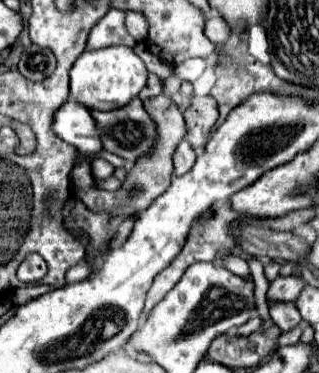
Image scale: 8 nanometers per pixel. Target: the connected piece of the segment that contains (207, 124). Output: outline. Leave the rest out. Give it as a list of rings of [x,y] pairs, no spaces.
[[[211,95],[207,97],[193,97],[189,109],[185,111],[185,123],[187,123],[187,135],[185,139],[191,143],[193,149],[205,147],[211,135],[211,129],[217,121],[217,103]]]

